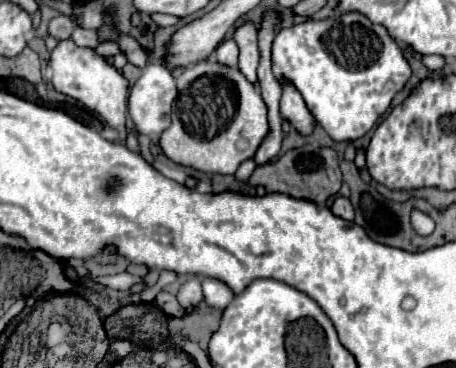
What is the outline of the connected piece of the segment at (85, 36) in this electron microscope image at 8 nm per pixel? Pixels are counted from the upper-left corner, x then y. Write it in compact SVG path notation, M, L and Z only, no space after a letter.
M76 26L72 35L74 43L80 47L94 48L99 44L98 34L96 30L84 29Z

